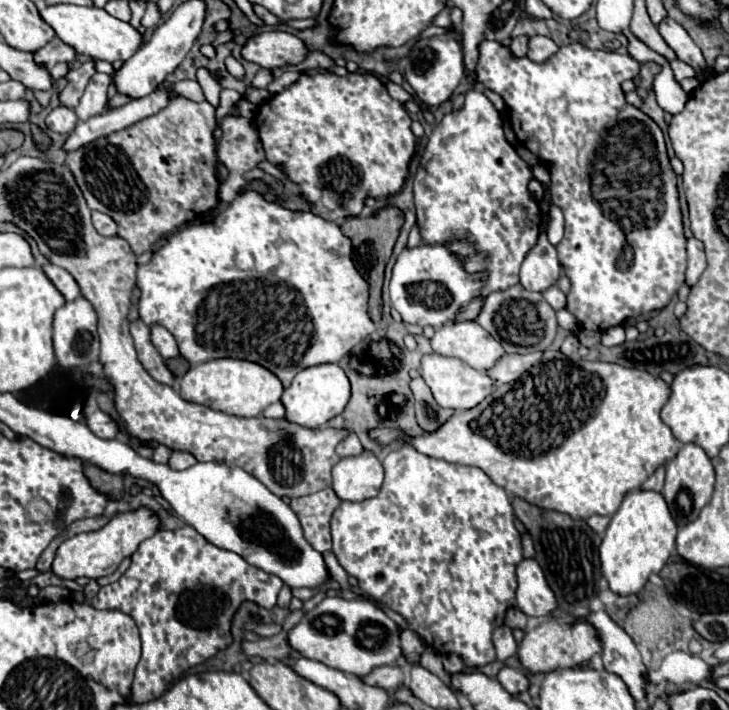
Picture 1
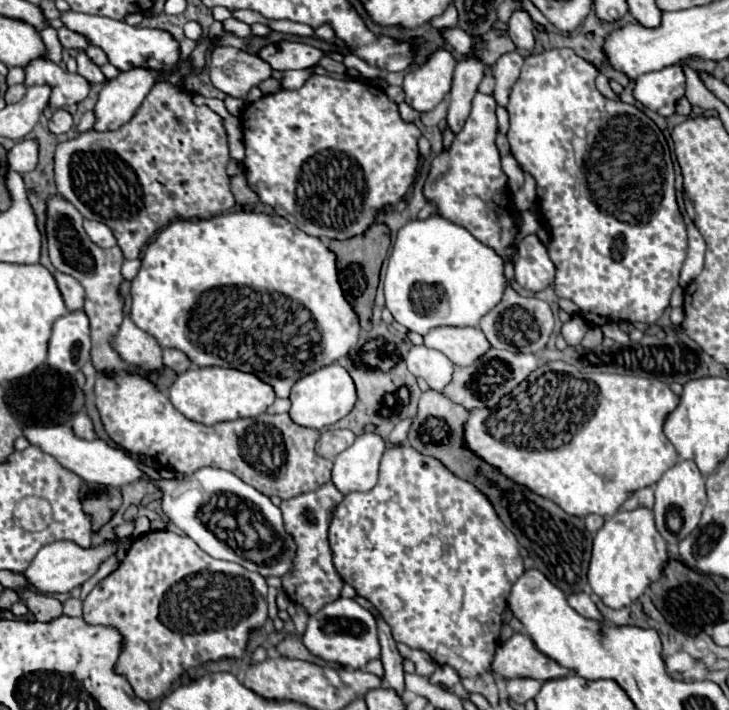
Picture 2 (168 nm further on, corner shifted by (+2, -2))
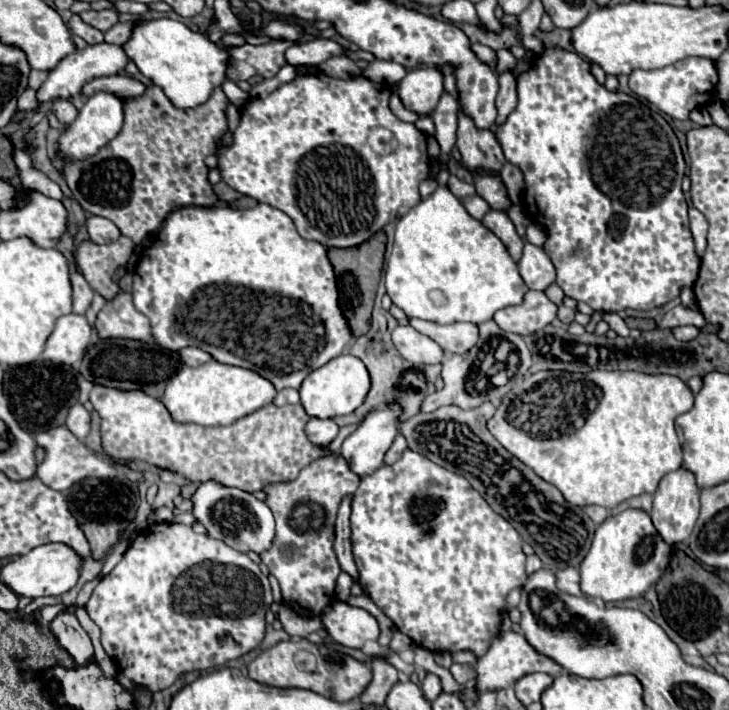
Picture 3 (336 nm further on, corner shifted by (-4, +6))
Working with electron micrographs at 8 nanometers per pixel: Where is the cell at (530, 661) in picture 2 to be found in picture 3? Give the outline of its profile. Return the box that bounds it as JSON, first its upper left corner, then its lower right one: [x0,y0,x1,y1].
[475,632,561,694]

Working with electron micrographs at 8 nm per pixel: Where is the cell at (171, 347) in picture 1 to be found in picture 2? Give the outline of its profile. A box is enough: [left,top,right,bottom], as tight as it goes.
[163,348,191,374]

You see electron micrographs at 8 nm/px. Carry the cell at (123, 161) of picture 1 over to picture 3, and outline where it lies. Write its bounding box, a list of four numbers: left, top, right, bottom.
[63,84,227,244]

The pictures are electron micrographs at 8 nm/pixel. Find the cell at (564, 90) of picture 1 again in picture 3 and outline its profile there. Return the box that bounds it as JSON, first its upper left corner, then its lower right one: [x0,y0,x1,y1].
[495,50,701,312]

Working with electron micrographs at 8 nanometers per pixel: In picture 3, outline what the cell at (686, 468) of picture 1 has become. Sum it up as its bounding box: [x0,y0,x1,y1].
[651,468,699,544]

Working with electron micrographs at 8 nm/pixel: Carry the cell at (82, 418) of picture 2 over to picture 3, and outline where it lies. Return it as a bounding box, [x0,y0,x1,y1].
[65,404,91,440]

